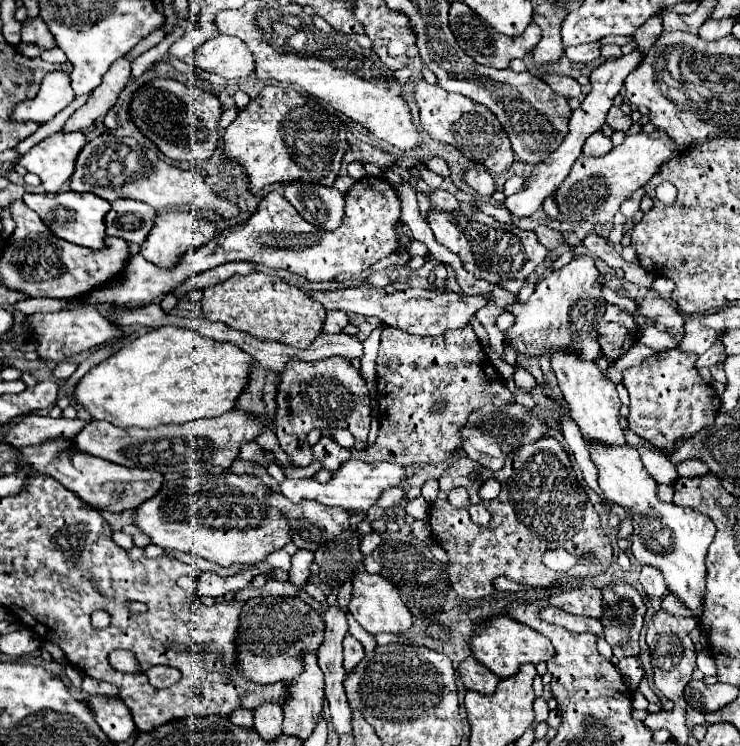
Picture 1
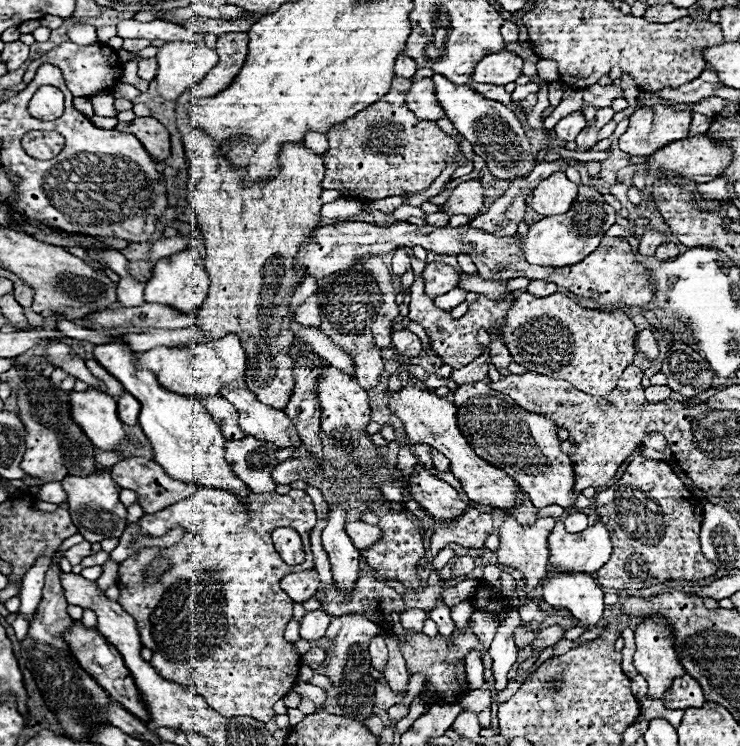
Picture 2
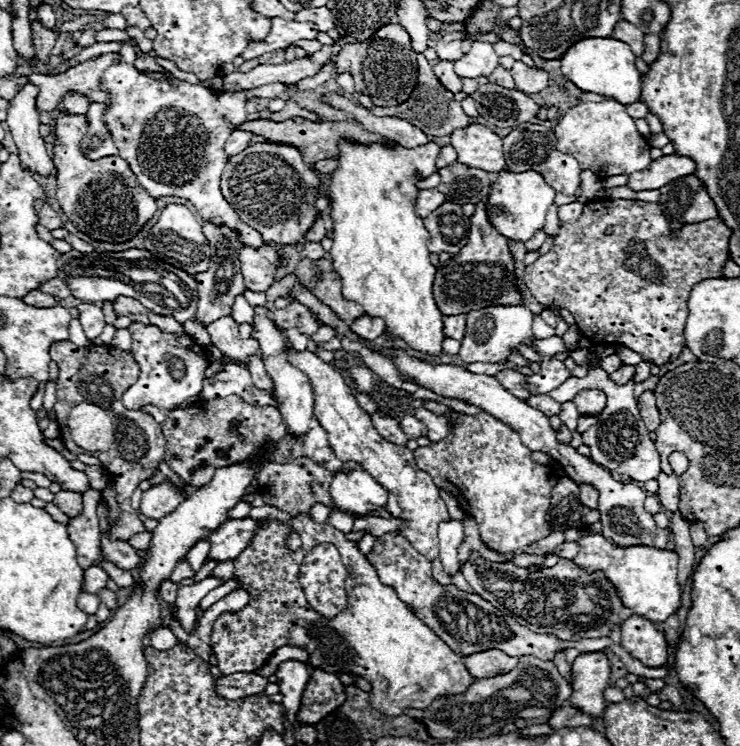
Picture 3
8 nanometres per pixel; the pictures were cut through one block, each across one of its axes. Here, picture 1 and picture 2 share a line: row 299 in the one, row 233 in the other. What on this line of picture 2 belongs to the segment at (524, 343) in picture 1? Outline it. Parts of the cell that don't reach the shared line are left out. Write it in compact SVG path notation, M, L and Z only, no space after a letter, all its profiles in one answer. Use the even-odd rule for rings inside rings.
M580 184L578 198L574 200L572 208L566 214L542 218L540 222L530 226L528 238L520 238L524 256L530 264L536 266L562 268L562 266L578 264L582 258L586 258L598 248L602 234L614 224L614 220L616 220L616 210L604 200L604 196L594 186Z

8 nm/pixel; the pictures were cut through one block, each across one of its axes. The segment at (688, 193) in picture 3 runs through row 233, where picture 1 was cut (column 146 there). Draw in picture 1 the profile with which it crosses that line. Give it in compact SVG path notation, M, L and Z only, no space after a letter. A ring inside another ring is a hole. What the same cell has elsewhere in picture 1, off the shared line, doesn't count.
M152 666L146 670L146 676L154 688L170 688L180 682L182 672L178 668L170 668L170 666Z

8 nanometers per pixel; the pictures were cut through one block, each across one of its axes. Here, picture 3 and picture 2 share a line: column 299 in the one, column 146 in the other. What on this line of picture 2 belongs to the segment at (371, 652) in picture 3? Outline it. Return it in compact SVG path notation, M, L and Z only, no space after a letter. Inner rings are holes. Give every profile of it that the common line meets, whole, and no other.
M198 488L190 498L176 502L174 506L156 514L144 514L140 526L148 536L164 536L172 526L184 528L180 544L172 548L146 548L120 564L120 606L134 616L142 644L154 652L150 664L160 676L200 692L208 706L224 718L248 716L268 722L276 716L272 706L292 690L300 670L300 656L294 644L284 640L284 628L292 618L294 602L290 602L288 594L282 592L278 584L290 572L314 568L314 556L310 550L310 532L314 524L316 514L306 490L290 490L288 494L252 494L248 490L248 496L242 502L242 498L230 490ZM280 526L290 526L302 536L306 552L302 564L288 566L274 550L272 530ZM158 558L166 558L170 570L160 574L156 582L142 582L142 574Z

